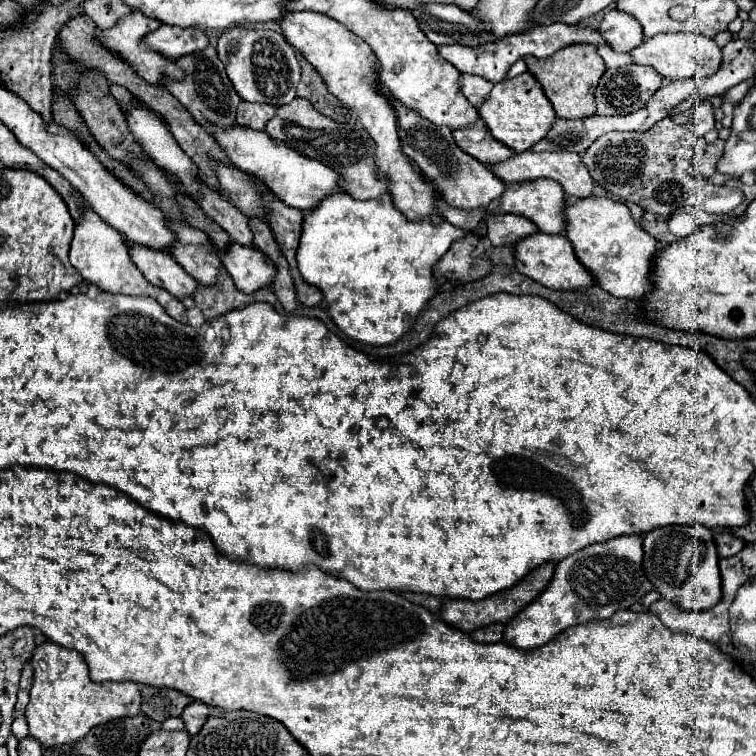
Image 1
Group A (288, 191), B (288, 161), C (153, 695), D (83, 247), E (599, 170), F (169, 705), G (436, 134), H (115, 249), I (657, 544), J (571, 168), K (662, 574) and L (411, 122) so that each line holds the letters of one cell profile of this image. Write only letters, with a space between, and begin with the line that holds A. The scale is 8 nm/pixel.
A B
C F
D H
E
G L
I K
J

